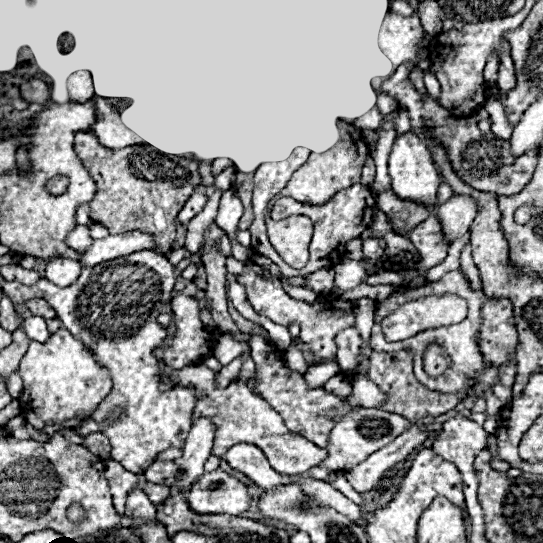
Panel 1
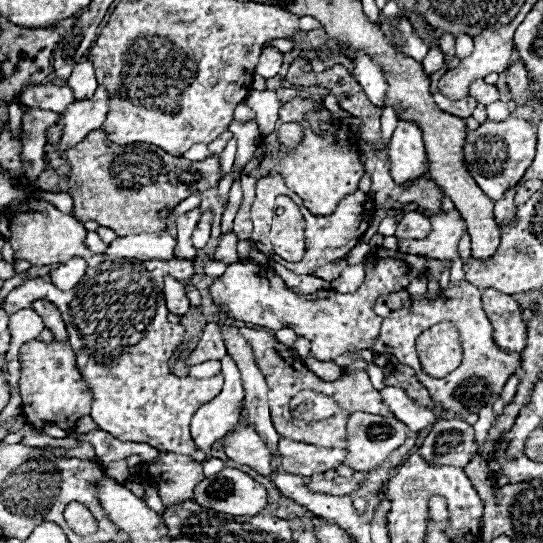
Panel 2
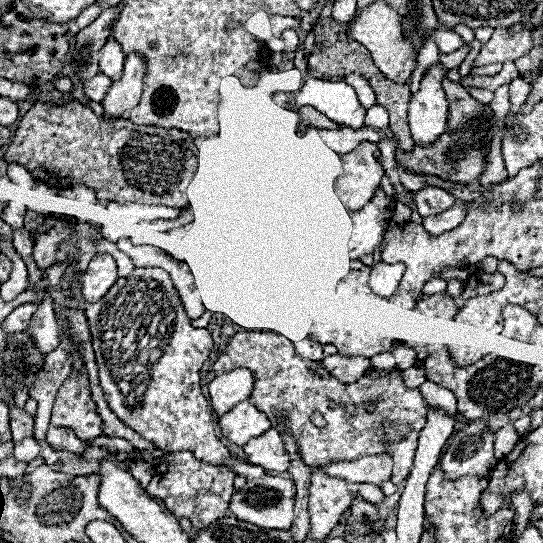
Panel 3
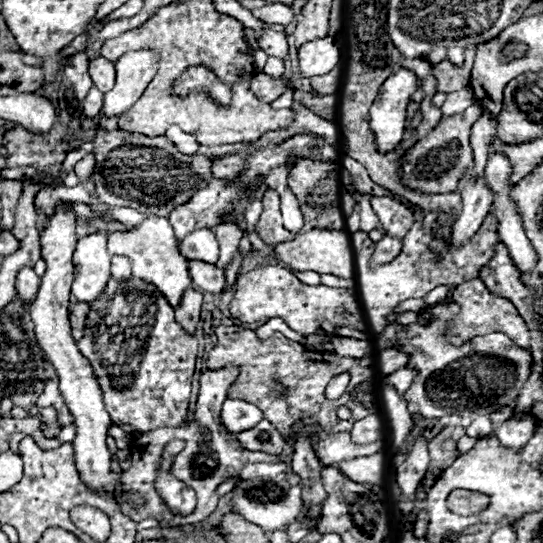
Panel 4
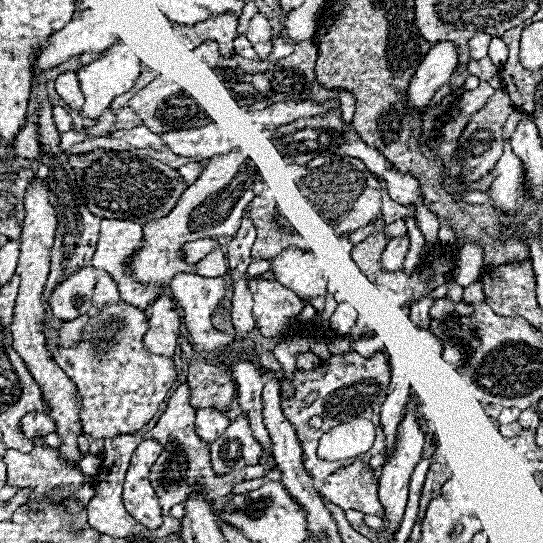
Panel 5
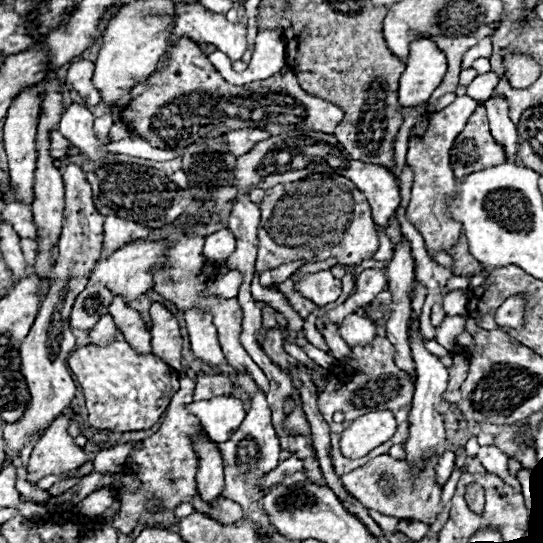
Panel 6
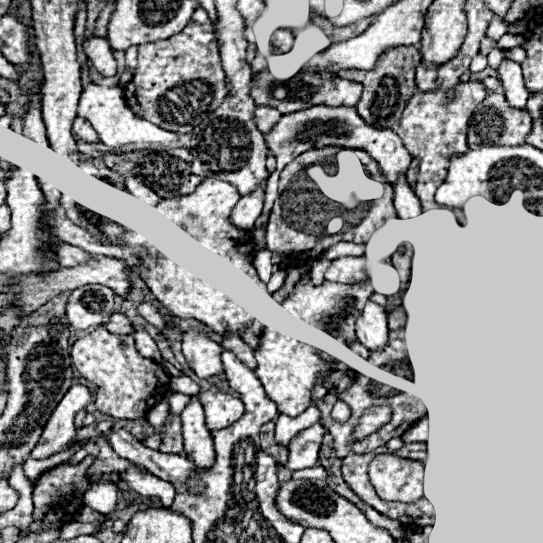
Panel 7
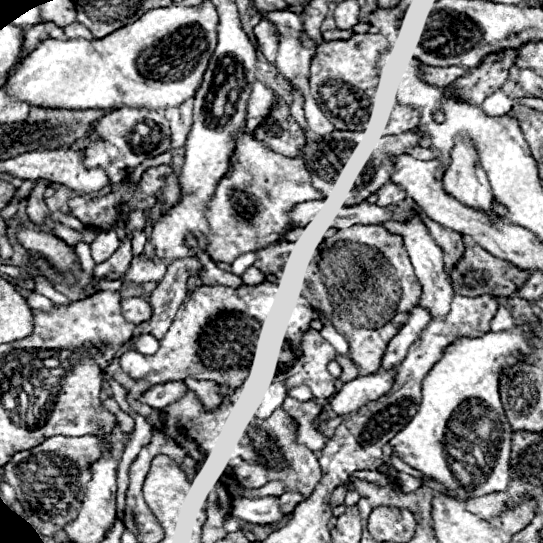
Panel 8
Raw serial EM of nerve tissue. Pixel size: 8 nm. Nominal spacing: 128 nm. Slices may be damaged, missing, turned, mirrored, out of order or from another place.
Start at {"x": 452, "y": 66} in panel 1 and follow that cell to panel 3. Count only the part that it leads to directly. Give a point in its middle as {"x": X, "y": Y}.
{"x": 502, "y": 48}

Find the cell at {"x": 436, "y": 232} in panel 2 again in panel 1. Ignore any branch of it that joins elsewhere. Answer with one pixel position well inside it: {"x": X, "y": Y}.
{"x": 455, "y": 217}

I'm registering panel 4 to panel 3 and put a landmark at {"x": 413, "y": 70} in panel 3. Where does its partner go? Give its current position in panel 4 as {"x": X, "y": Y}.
{"x": 372, "y": 89}

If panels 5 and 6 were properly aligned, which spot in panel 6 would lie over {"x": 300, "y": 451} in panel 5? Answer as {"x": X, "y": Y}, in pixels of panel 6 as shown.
{"x": 314, "y": 450}

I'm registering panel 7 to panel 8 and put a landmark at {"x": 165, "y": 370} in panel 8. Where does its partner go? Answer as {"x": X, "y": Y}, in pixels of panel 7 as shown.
{"x": 302, "y": 415}

